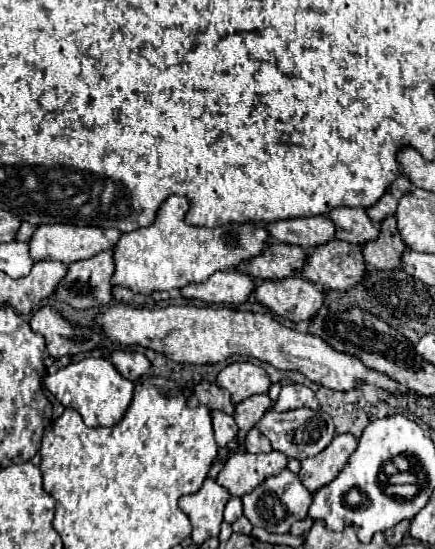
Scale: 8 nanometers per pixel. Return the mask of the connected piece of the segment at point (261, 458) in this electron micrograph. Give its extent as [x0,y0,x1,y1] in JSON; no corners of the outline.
[216,451,286,497]

